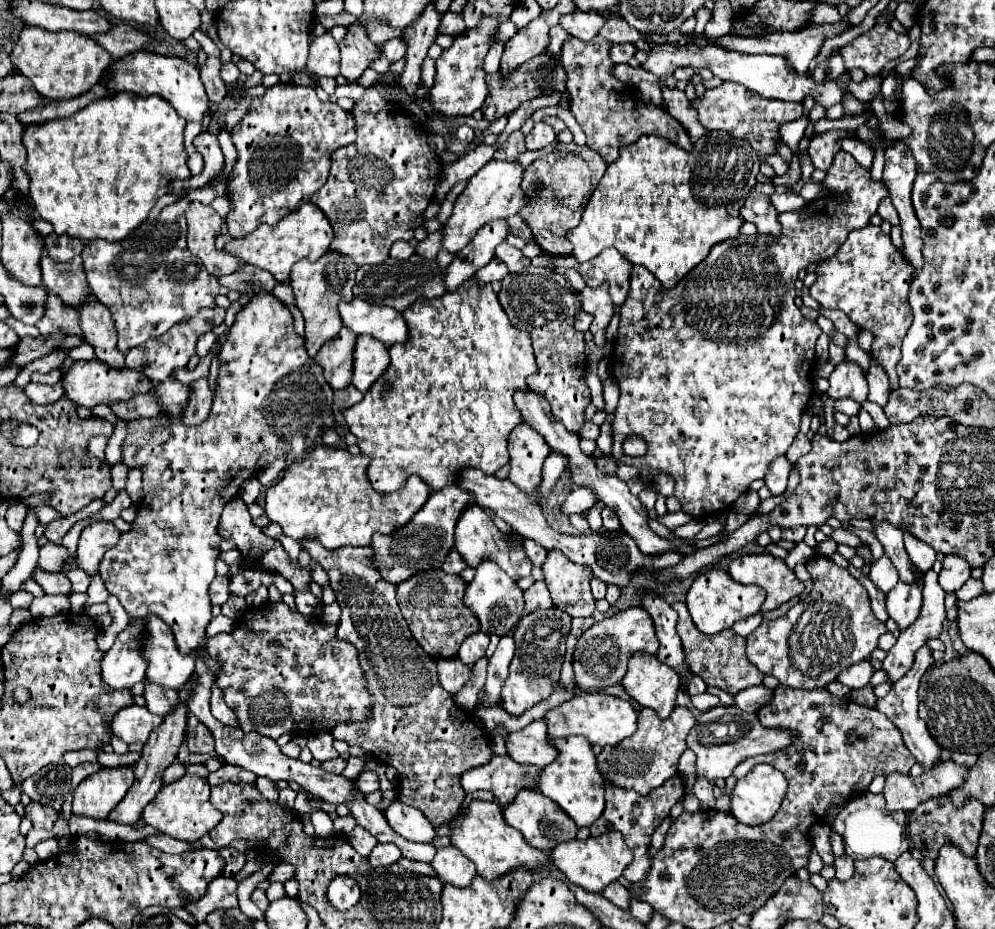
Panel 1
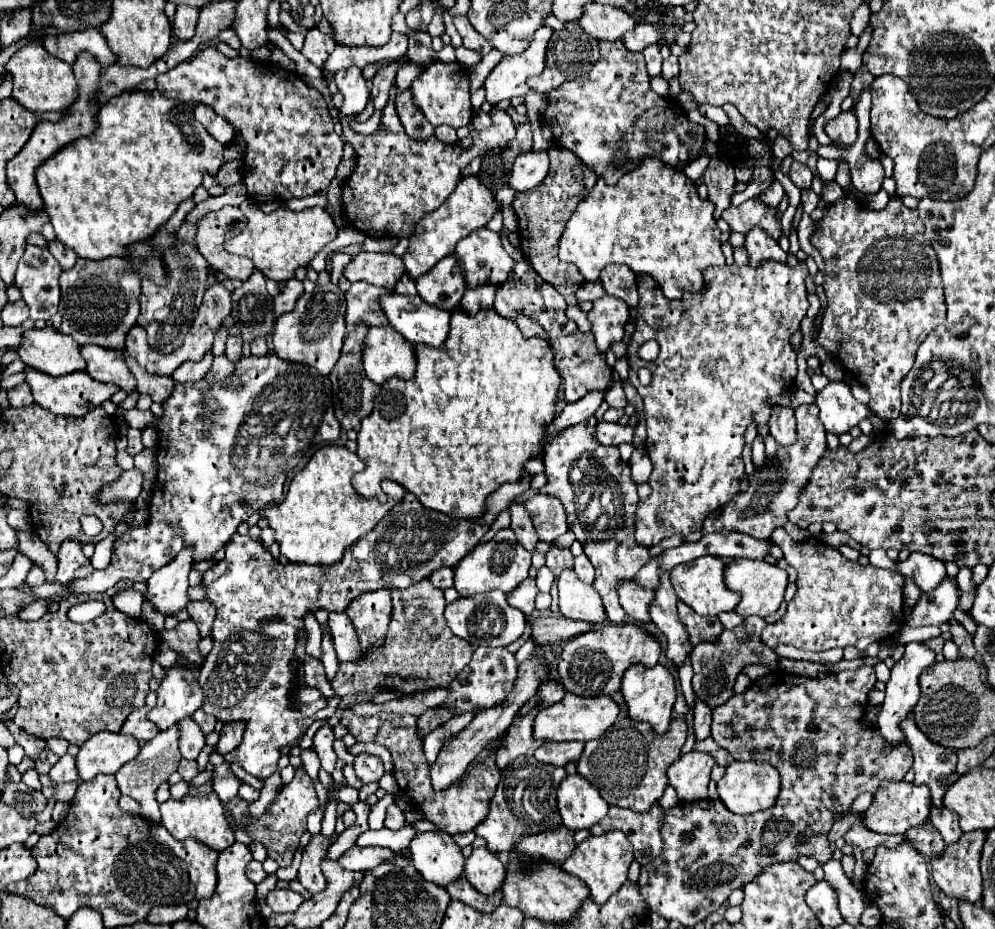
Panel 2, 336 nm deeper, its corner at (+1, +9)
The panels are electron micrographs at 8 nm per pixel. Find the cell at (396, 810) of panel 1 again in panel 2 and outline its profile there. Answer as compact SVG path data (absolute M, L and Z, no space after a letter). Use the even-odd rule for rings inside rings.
M442 830L418 834L410 844L410 852L412 866L424 880L436 886L446 888L448 884L464 878L464 856L460 846Z

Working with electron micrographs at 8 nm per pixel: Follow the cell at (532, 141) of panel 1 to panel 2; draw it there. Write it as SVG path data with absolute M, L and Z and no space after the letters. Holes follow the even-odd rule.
M528 152L526 156L518 156L512 168L510 188L516 192L528 192L536 188L548 176L548 154L546 152Z

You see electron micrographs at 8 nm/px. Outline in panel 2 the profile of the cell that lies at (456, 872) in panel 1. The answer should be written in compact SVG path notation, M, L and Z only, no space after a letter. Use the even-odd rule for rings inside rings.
M476 848L466 860L466 880L480 894L490 896L502 888L506 880L506 868L496 856L490 856L486 848Z

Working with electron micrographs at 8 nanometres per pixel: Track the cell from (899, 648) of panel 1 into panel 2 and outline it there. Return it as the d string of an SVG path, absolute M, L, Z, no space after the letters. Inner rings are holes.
M914 716L902 724L902 730L906 732L908 746L914 754L914 784L926 784L932 794L932 806L942 808L942 798L956 778L956 752L940 744L932 744L914 724Z

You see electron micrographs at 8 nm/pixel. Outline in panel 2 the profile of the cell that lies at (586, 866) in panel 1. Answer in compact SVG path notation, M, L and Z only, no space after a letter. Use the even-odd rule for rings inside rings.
M612 830L602 836L590 836L582 844L578 844L576 850L572 852L572 856L562 864L562 870L580 878L590 888L592 900L596 904L604 904L628 880L628 866L632 860L634 860L634 856L632 856L630 842L626 840L626 834Z

